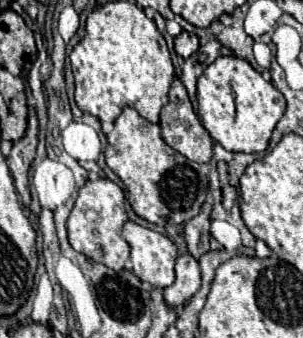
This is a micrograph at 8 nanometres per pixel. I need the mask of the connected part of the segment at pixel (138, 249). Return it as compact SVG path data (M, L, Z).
M134 222L124 224L122 236L130 244L130 266L140 280L160 290L174 284L178 250L166 236Z

